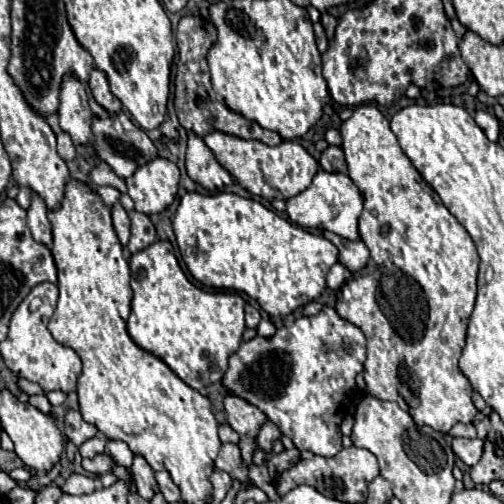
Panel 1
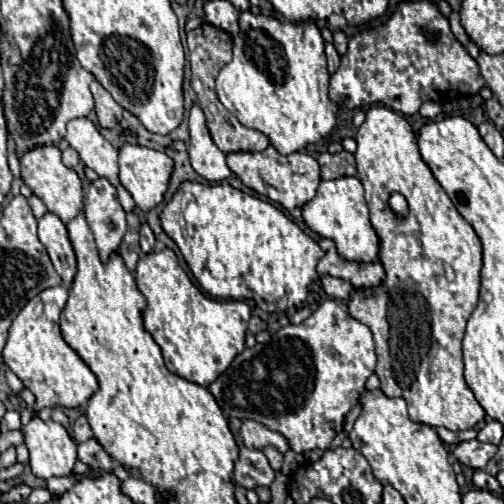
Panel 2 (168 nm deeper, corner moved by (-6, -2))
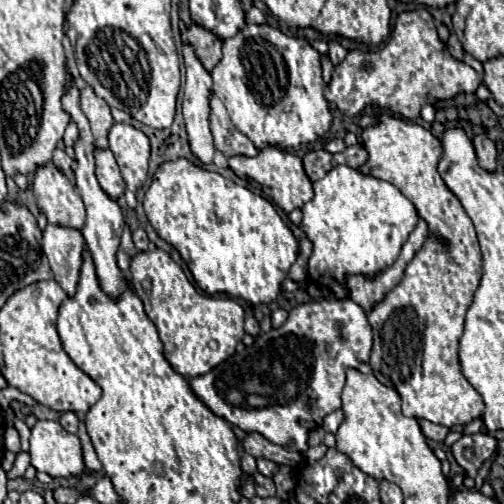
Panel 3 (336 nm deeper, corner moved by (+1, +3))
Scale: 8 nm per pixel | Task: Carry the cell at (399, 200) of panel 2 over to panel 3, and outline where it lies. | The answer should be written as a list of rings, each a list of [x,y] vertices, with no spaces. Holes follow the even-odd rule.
[[[336,166],[324,178],[314,182],[314,198],[302,206],[302,230],[314,244],[314,252],[310,256],[308,274],[312,280],[326,284],[336,298],[346,298],[348,290],[344,286],[348,274],[368,274],[374,276],[378,270],[394,264],[400,254],[402,244],[408,234],[414,230],[418,222],[418,214],[414,204],[390,182],[376,180],[372,176],[364,176],[350,166]]]

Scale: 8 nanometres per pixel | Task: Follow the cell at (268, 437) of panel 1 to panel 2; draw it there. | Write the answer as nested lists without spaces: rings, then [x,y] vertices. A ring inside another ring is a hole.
[[[265,447],[263,453],[265,453],[271,469],[273,469],[273,471],[279,471],[281,465],[283,465],[283,455],[281,455],[279,451],[275,451],[275,447]]]

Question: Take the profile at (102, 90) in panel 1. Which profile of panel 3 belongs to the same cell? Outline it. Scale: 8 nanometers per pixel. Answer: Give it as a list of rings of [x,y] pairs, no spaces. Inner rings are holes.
[[[66,32],[64,36],[64,49],[66,50],[67,65],[80,90],[80,108],[86,114],[86,118],[90,120],[94,142],[96,142],[98,148],[106,148],[108,146],[108,130],[114,124],[114,120],[110,116],[110,106],[102,98],[98,98],[94,94],[94,90],[82,80]]]

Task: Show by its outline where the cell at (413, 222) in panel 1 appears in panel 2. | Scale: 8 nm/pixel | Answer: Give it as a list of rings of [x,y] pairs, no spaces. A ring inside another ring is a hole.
[[[371,107],[367,111],[365,123],[357,131],[357,177],[365,187],[365,199],[371,209],[371,223],[381,239],[381,263],[387,277],[381,287],[373,289],[373,295],[359,299],[355,295],[349,303],[349,313],[365,323],[377,345],[377,367],[375,375],[381,379],[381,391],[385,395],[399,395],[409,405],[409,417],[417,423],[431,427],[447,427],[451,431],[473,429],[485,411],[475,399],[473,391],[463,379],[463,357],[461,341],[465,335],[465,325],[479,301],[479,271],[481,271],[481,241],[473,227],[457,211],[449,195],[433,177],[429,165],[421,159],[417,135],[413,127],[393,109]],[[391,193],[403,193],[409,201],[409,215],[399,219],[391,209],[387,209],[387,199]]]

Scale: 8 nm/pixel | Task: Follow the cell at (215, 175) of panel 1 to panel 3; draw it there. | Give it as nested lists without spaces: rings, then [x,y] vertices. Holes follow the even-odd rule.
[[[184,46],[184,62],[186,62],[186,88],[184,88],[184,122],[188,132],[188,144],[192,154],[202,164],[212,164],[214,158],[214,144],[212,132],[208,128],[208,96],[212,92],[212,78],[198,62],[194,48]]]

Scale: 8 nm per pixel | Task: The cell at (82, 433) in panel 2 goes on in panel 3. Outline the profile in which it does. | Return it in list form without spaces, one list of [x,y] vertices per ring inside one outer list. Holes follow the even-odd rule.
[[[64,412],[62,418],[60,418],[60,424],[62,424],[62,428],[68,430],[70,434],[76,434],[80,420],[78,420],[78,416],[76,416],[74,412]]]

